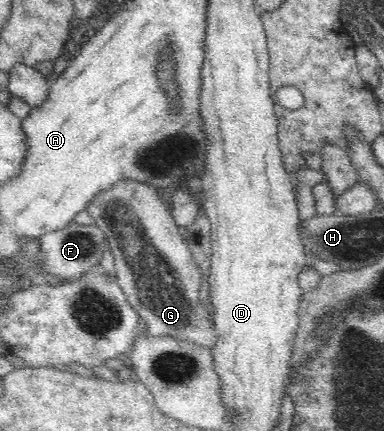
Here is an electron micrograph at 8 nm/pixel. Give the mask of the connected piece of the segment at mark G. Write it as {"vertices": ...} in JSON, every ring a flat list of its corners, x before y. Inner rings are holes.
{"vertices":[[121,180,113,188,99,192,84,208,95,220,95,224,105,233,105,239,115,258,114,270,116,284,122,288,127,302,145,320,145,328,149,336,172,336,179,340,186,340,199,346,213,349,217,342,214,319,199,299,201,288,201,269,194,262,191,250,183,235,179,234,177,223,173,215,163,204,162,199,148,184,137,180]]}

